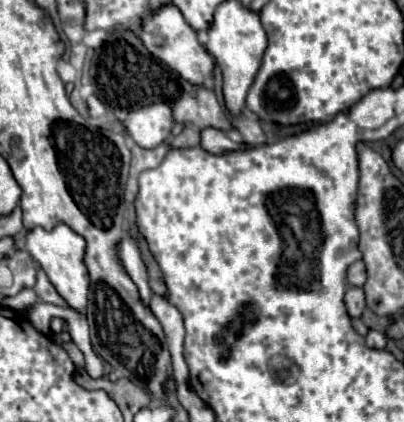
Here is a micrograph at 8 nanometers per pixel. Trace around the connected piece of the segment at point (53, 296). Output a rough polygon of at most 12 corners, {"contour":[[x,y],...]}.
{"contour":[[41,266],[33,290],[43,302],[67,306]]}

